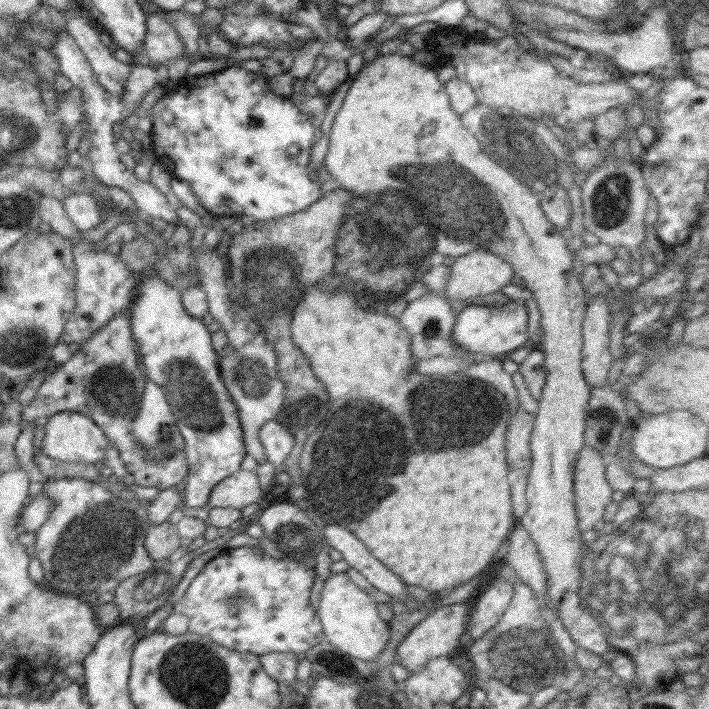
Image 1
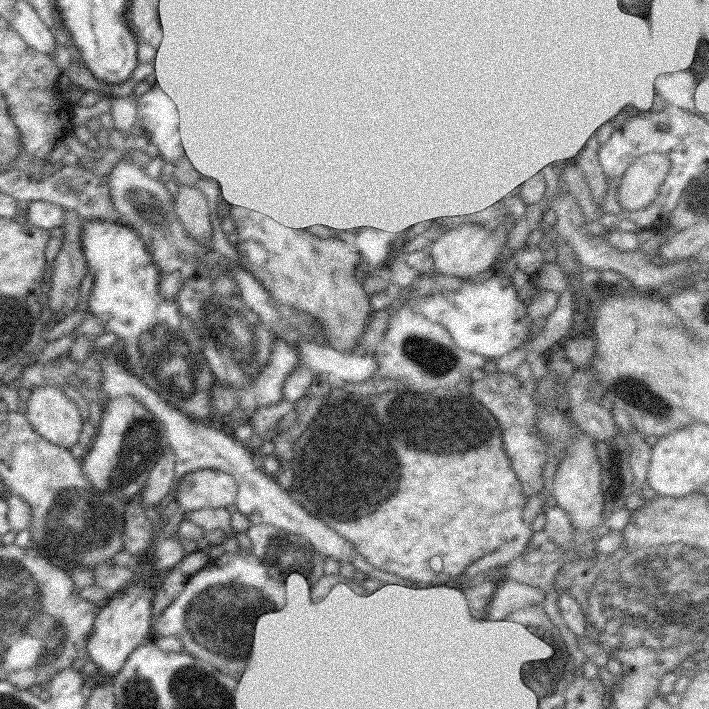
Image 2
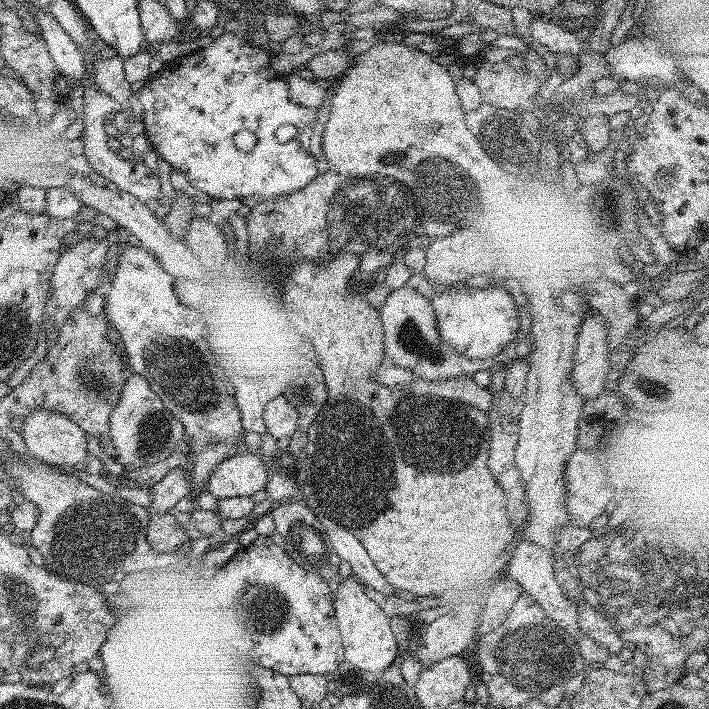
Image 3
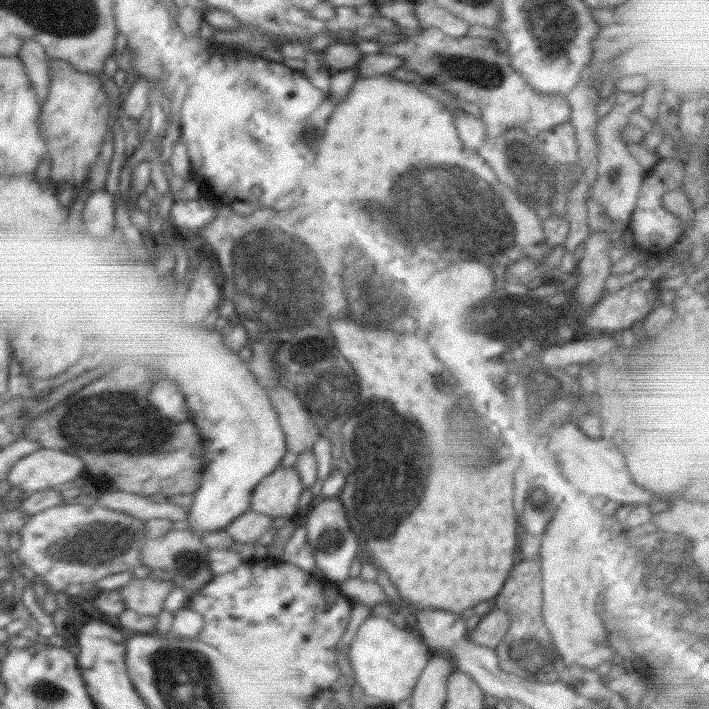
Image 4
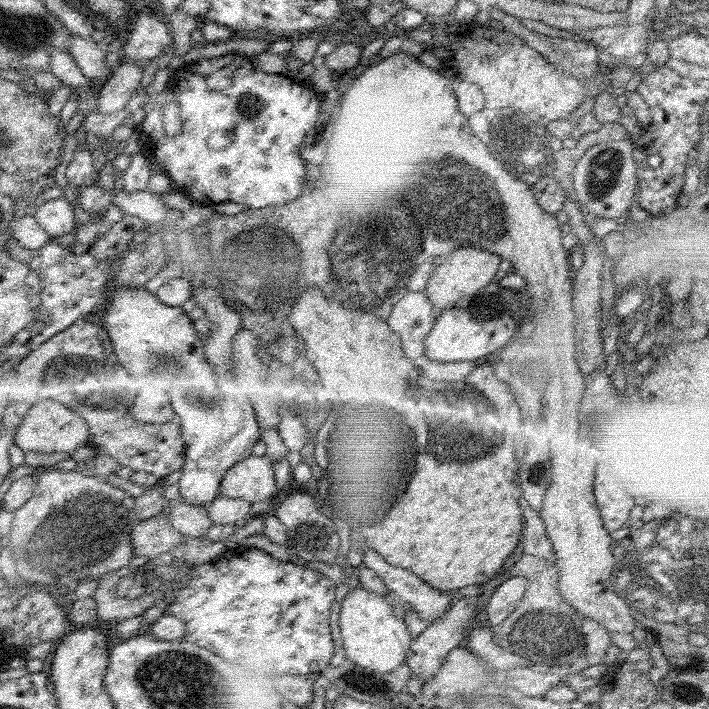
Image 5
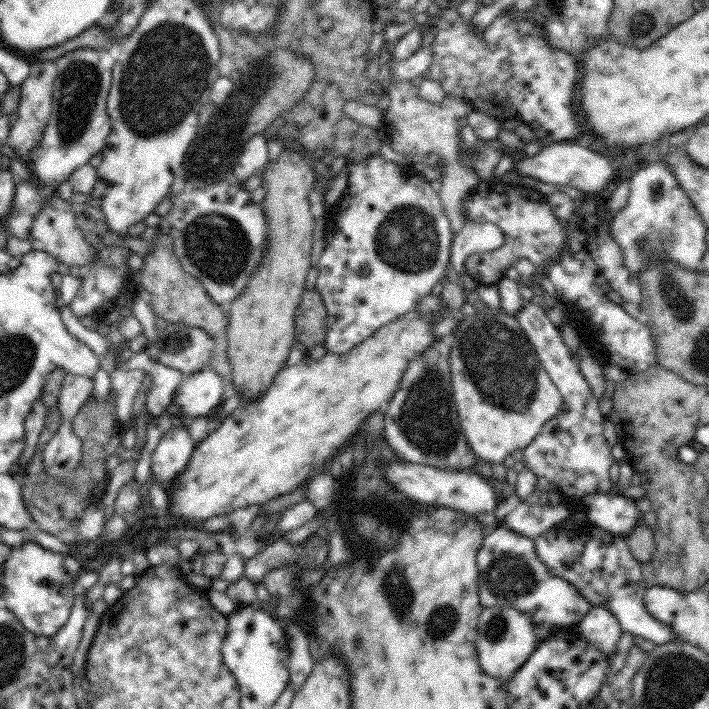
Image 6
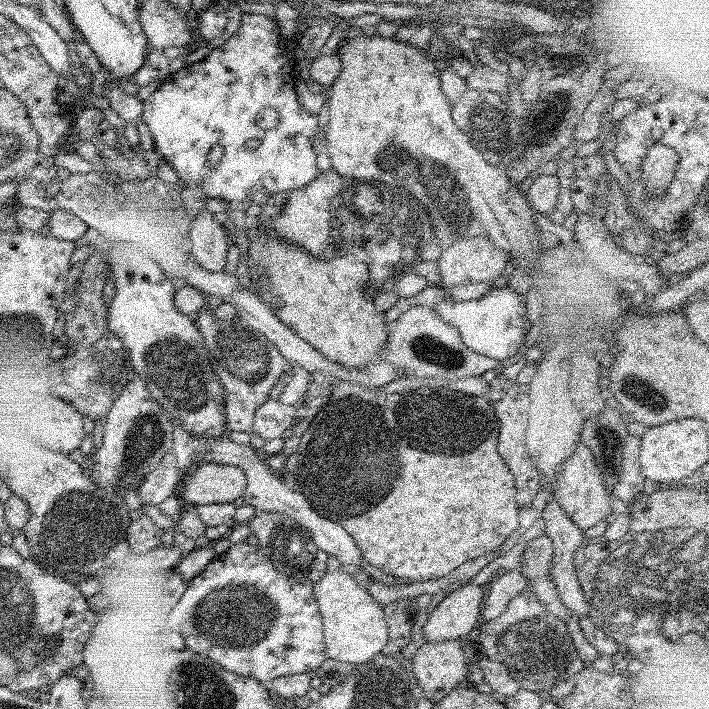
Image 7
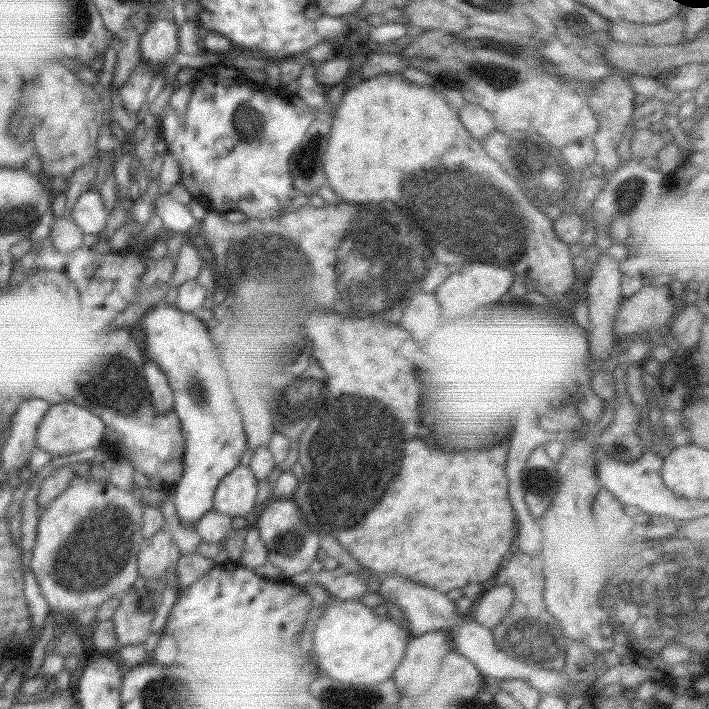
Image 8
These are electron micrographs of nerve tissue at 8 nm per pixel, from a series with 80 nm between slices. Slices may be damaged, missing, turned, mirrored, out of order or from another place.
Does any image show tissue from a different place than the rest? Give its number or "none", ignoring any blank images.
6

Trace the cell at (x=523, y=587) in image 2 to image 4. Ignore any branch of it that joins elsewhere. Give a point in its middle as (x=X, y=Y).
(x=493, y=629)

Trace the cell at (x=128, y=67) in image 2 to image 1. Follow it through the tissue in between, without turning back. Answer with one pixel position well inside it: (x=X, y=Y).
(x=113, y=4)

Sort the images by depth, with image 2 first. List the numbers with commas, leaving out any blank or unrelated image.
2, 7, 3, 1, 5, 8, 4

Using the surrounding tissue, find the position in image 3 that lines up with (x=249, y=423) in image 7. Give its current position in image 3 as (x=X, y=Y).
(x=257, y=418)

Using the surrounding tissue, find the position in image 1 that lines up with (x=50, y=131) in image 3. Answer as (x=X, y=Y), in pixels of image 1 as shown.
(x=57, y=135)

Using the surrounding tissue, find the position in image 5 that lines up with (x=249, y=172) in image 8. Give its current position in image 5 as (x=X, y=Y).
(x=250, y=162)

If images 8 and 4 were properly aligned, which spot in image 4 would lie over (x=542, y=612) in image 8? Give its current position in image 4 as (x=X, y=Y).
(x=541, y=628)

